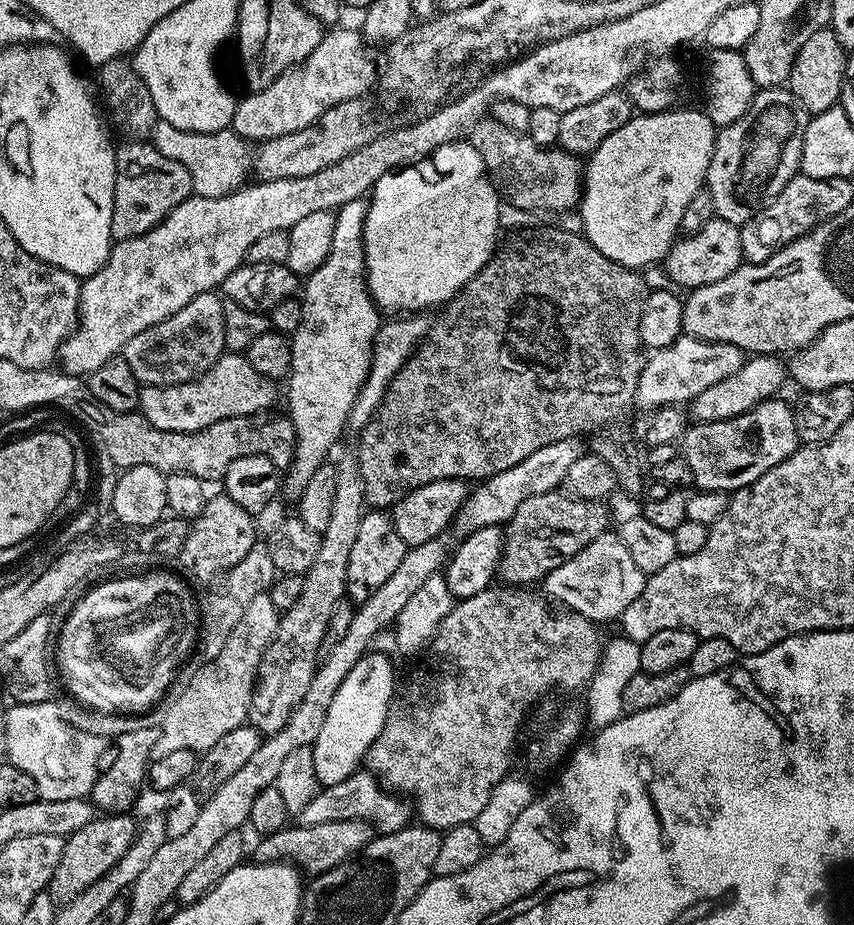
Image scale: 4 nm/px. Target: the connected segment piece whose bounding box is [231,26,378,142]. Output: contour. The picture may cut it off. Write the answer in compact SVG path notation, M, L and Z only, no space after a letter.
M333 27L321 35L310 58L278 74L270 86L257 92L249 91L248 96L241 95L236 102L231 131L249 142L263 142L282 134L294 134L294 130L302 130L322 118L330 106L338 106L338 102L347 100L359 100L365 95L363 92L374 88L378 80L378 67L372 61L373 49L357 29L355 32L352 28L340 27Z

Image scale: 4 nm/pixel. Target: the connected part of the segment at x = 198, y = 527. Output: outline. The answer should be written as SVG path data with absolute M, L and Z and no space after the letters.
M227 494L219 495L209 495L202 514L189 523L186 546L178 557L179 563L184 563L198 579L207 582L223 576L234 562L242 562L242 558L246 558L246 554L258 544L253 513L242 510L242 506Z

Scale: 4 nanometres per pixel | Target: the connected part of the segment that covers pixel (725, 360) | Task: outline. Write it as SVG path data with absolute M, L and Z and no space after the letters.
M682 334L673 344L655 349L645 359L644 369L638 378L635 407L640 410L655 410L687 405L698 394L702 394L702 390L714 386L714 382L730 378L734 370L744 365L745 359L744 349L733 344L711 344L708 340Z

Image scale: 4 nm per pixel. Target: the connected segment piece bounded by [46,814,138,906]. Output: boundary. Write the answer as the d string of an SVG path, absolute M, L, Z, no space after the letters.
M128 814L97 815L86 826L82 826L82 830L65 839L62 858L58 858L58 866L54 866L54 874L46 889L48 897L56 905L74 902L82 890L90 890L90 886L94 886L98 878L111 870L122 854L126 854L126 850L130 850L138 831L137 821L132 821L130 817Z

